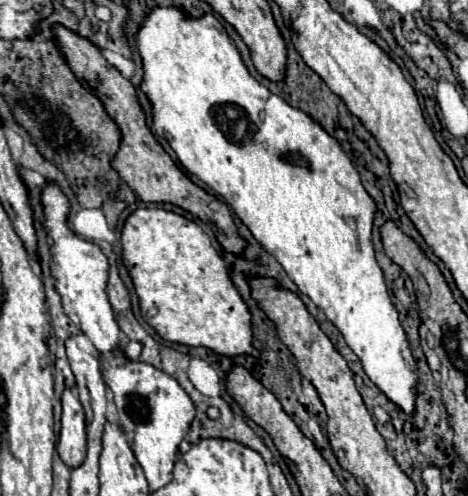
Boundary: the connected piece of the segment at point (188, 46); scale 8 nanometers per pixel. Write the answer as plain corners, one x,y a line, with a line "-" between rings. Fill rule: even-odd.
154,7
136,33
136,47
144,67
140,89
152,105
156,133
170,143
182,167
226,199
254,239
276,257
298,289
324,311
362,361
370,381
404,413
412,413
418,395
416,361
374,257
372,221
376,203
362,187
360,175
338,141
304,111
290,107
248,73
232,39
212,13
190,17
180,7

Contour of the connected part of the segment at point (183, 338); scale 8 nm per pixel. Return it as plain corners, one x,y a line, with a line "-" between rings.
140,207
126,217
120,241
122,261
132,277
140,313
164,341
190,347
208,347
228,357
254,353
254,347
250,345
250,311
246,309
246,303
232,285
228,269
212,247
210,237
194,221
160,207

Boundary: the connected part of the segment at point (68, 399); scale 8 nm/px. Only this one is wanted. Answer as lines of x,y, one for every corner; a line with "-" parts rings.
66,389
62,395
62,431
56,451
64,465
70,469
76,469
86,459
84,409
70,389

